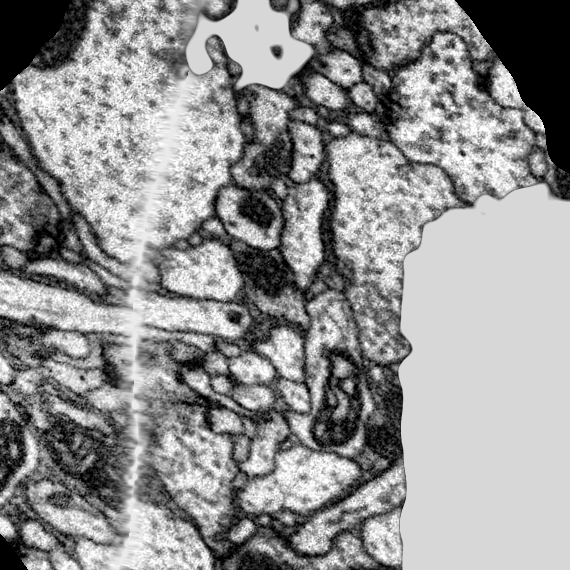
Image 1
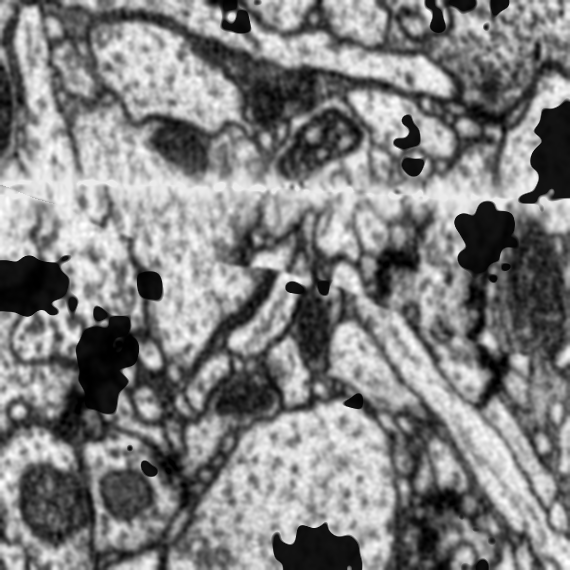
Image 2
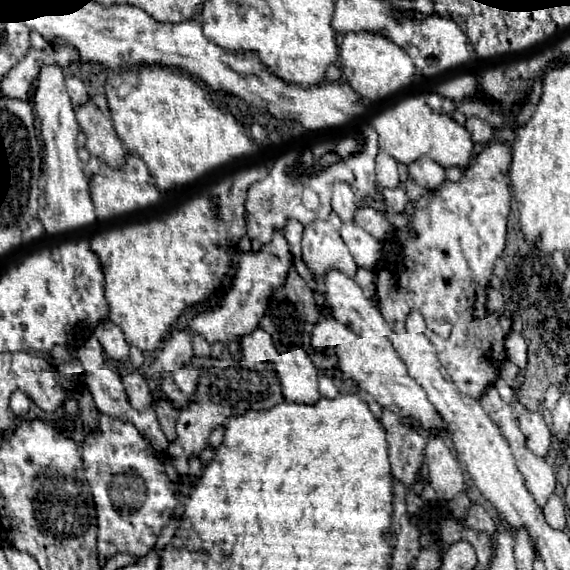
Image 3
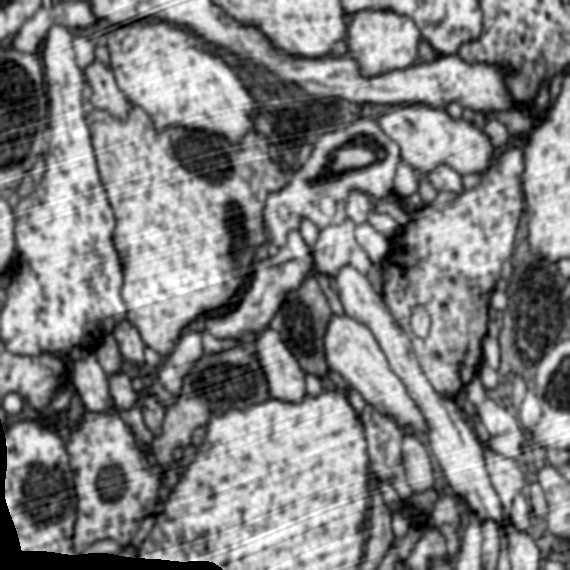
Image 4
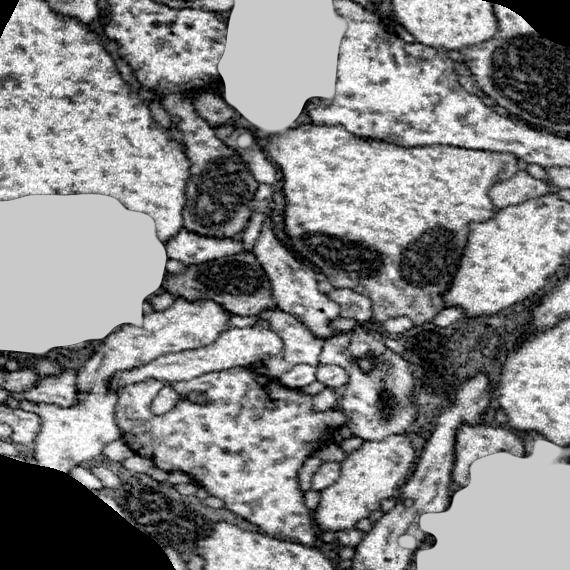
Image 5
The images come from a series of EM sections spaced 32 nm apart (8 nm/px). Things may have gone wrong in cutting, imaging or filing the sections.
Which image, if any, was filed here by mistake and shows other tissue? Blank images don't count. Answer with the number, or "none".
none

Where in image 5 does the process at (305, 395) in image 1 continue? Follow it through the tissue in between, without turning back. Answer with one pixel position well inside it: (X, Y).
(332, 376)

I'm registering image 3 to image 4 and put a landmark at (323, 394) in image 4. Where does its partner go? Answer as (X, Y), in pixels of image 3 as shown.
(339, 400)

